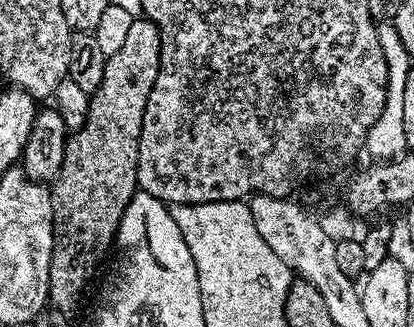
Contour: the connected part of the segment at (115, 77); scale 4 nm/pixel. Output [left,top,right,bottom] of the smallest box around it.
[48,17,161,311]

